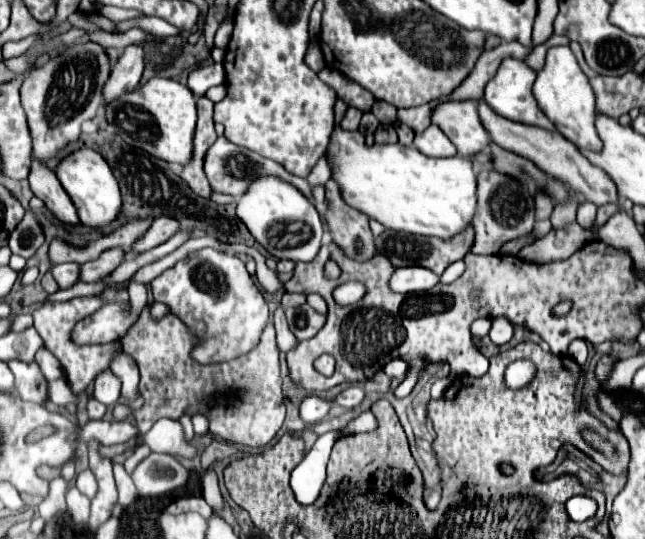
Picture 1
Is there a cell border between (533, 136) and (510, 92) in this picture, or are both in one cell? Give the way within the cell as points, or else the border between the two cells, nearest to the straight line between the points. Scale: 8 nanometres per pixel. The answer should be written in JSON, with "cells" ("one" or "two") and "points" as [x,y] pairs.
{"cells":"two","points":[[483,99],[503,118],[508,118],[513,120],[513,122],[520,122],[521,124],[540,126],[541,128],[556,131]]}

